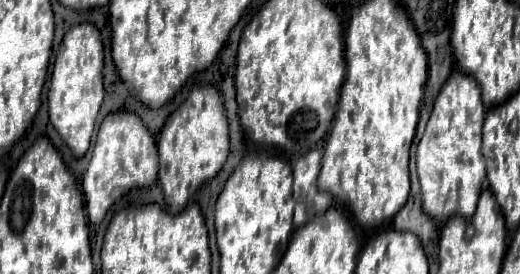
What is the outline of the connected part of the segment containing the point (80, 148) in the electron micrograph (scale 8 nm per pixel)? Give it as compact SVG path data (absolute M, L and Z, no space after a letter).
M91 24L73 26L65 34L63 46L57 54L47 98L49 98L49 118L75 158L83 158L91 144L95 120L103 102L101 70L103 70L103 44L99 30Z

